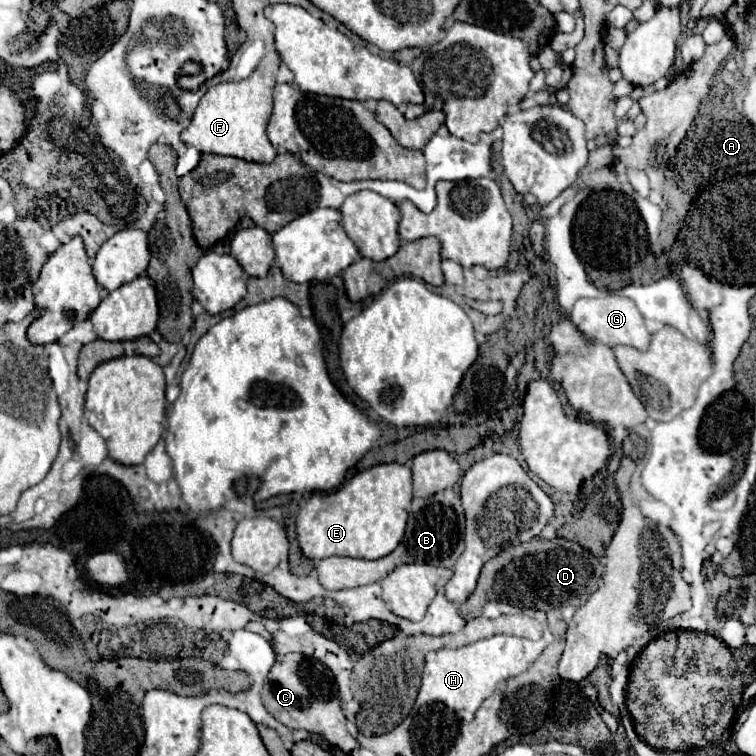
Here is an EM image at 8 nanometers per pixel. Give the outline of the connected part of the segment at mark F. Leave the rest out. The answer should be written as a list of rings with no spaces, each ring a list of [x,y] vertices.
[[[266,54],[258,68],[240,82],[229,82],[229,72],[219,73],[208,80],[208,92],[200,100],[196,114],[190,126],[182,132],[182,140],[188,146],[198,148],[200,152],[218,154],[218,156],[234,156],[248,162],[272,162],[276,158],[276,148],[270,144],[266,136],[266,124],[272,114],[272,90],[276,84],[276,72],[280,66],[280,54]]]

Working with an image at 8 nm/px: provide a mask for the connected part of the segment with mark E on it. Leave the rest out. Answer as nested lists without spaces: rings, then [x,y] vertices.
[[[398,462],[372,466],[334,492],[312,494],[296,516],[298,544],[304,556],[314,562],[310,574],[315,573],[318,578],[316,562],[320,558],[352,556],[376,560],[390,554],[404,536],[410,502],[412,472],[410,466]]]

